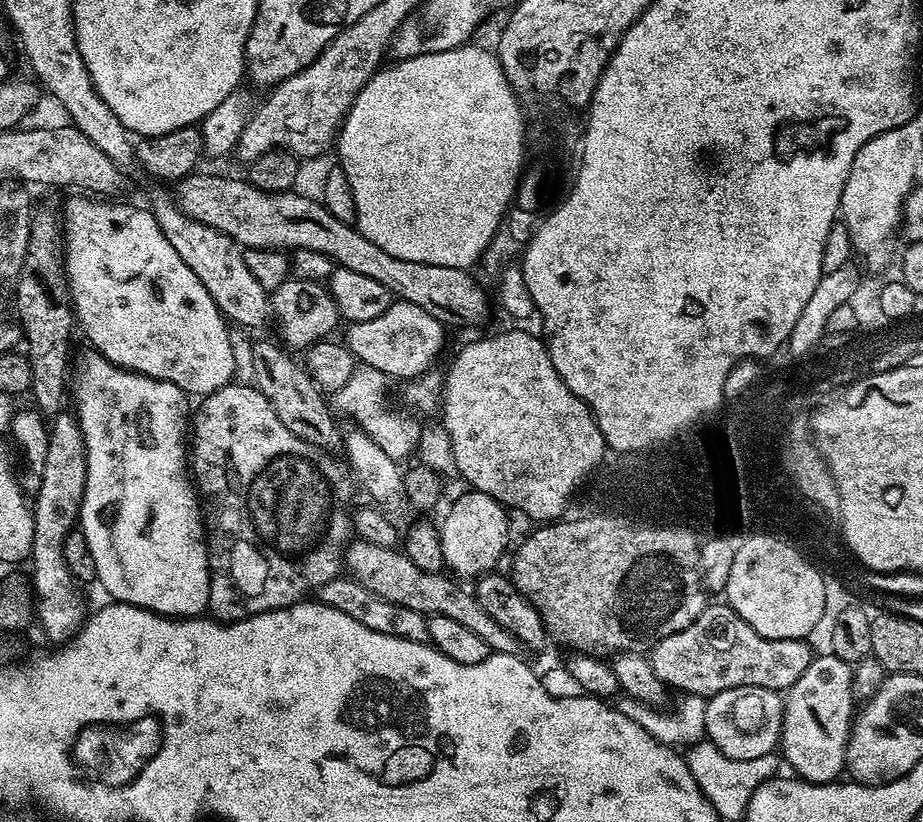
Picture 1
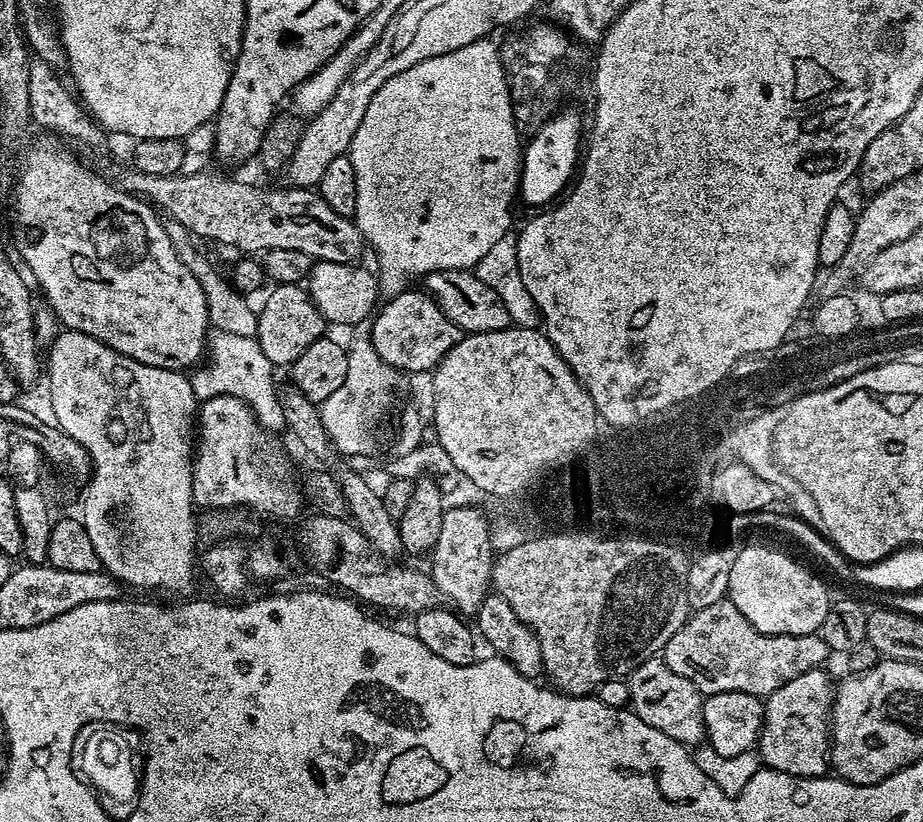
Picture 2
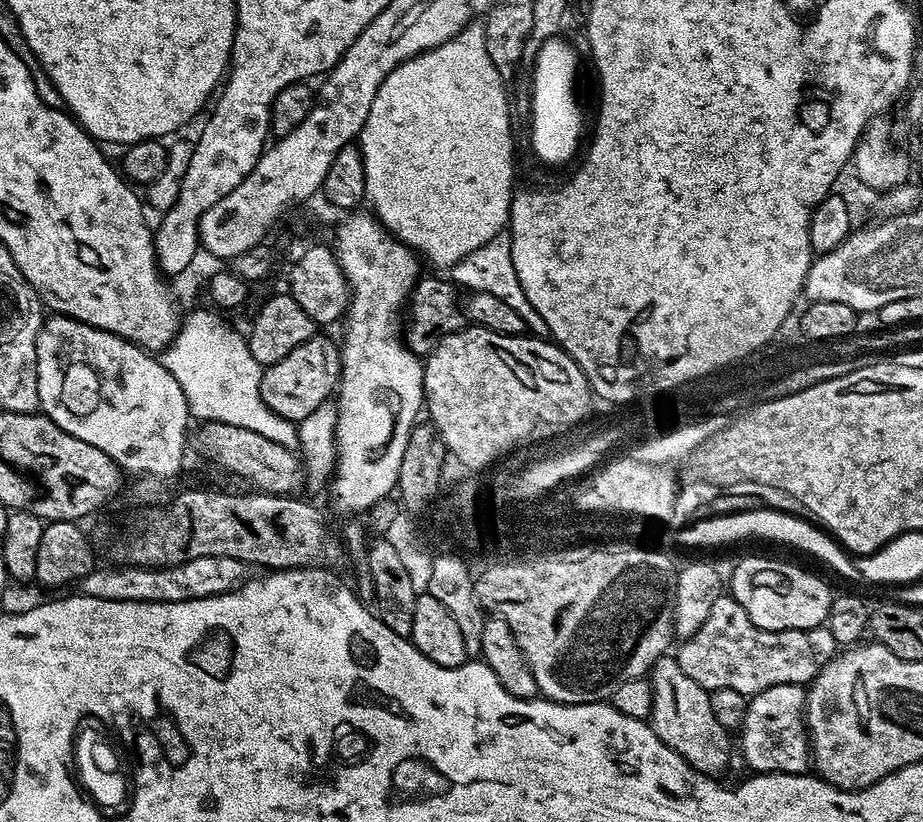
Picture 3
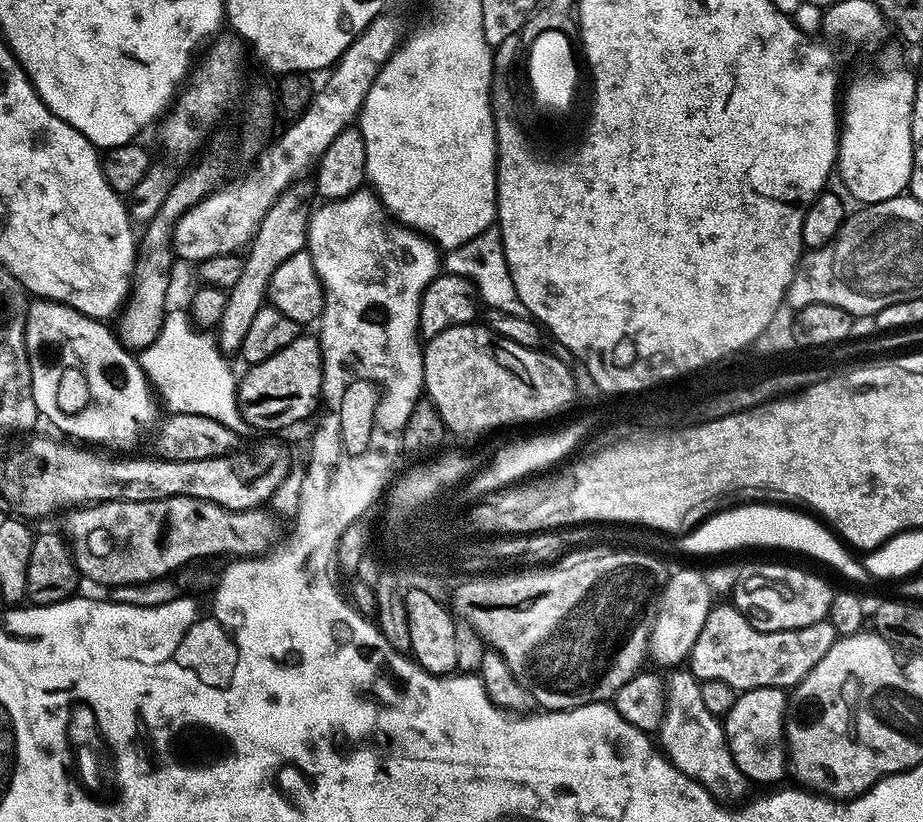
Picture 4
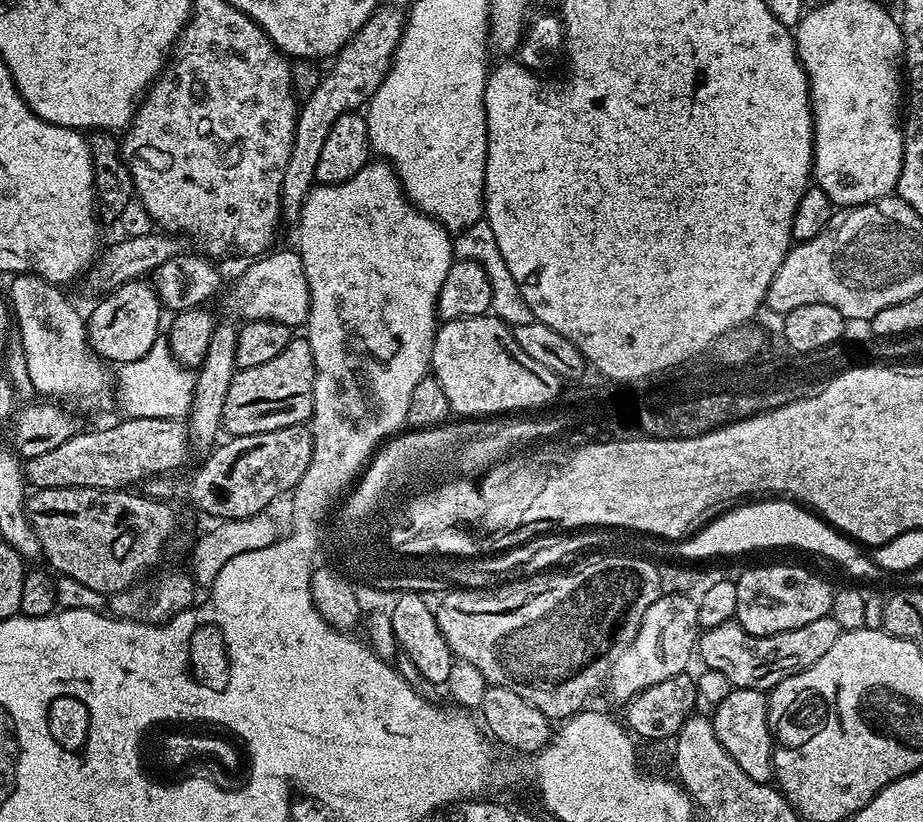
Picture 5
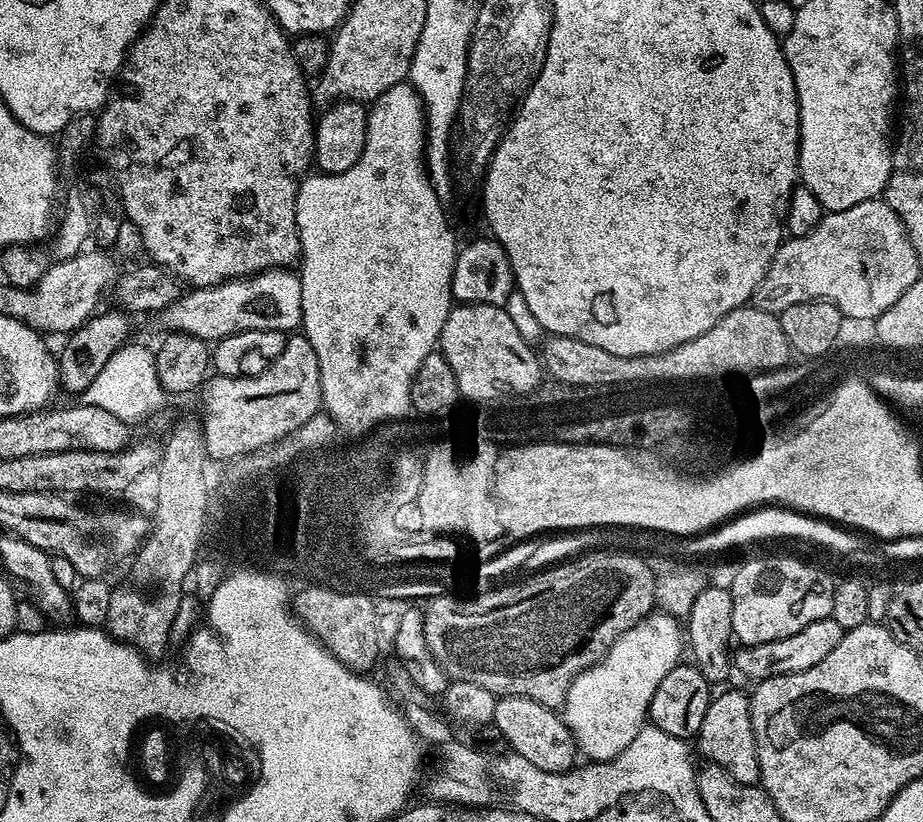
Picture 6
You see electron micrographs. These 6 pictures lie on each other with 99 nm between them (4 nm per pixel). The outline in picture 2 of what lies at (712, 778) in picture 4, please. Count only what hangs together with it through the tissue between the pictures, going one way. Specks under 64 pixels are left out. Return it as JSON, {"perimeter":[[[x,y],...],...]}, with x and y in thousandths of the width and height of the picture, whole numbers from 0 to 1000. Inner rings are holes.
{"perimeter":[[[718,797],[705,798],[696,810],[691,810],[678,824],[684,865],[689,867],[700,883],[709,883],[709,888],[717,888],[722,898],[730,898],[730,903],[742,908],[757,908],[764,904],[763,847],[739,820],[730,820],[726,810],[722,810]]]}

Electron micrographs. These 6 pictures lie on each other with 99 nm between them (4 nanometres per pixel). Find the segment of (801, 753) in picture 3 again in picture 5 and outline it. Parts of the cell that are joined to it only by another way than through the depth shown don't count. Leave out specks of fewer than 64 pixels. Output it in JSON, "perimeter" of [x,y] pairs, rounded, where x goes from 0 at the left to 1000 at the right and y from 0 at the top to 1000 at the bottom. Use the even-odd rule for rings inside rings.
{"perimeter":[[[794,837],[793,843],[775,858],[769,875],[774,883],[774,893],[778,893],[778,903],[804,932],[804,937],[817,951],[833,953],[837,948],[836,912],[839,901],[836,887],[832,884],[832,848],[816,837]]]}

